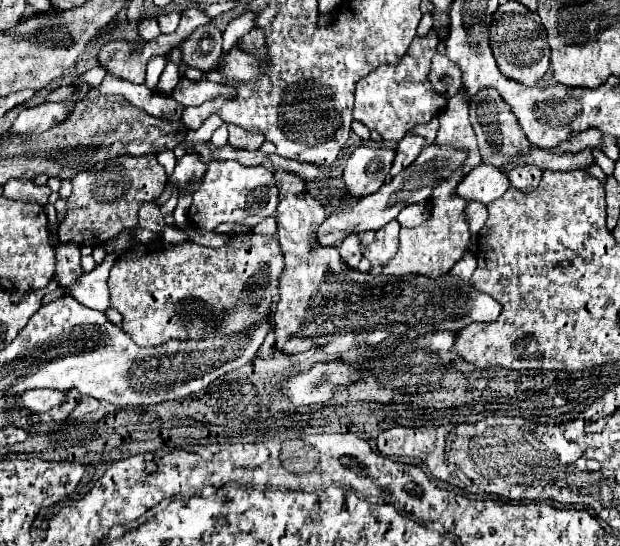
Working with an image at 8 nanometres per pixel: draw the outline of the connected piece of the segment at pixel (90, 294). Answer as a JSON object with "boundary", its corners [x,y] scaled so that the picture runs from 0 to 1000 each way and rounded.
{"boundary":[[[197,458],[194,465],[171,465],[171,473],[168,473],[161,484],[155,484],[148,498],[139,498],[123,520],[113,524],[113,542],[123,542],[132,557],[168,571],[168,568],[177,560],[177,542],[174,542],[174,520],[171,520],[171,513],[174,513],[174,502],[177,502],[181,487],[190,480],[190,473],[194,473],[200,462],[203,462],[203,458]]]}

